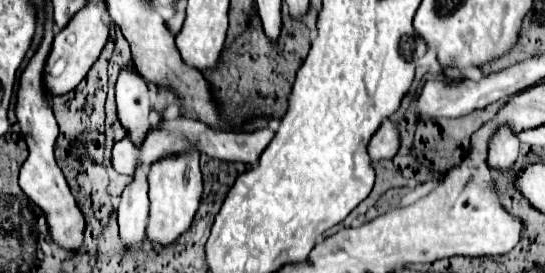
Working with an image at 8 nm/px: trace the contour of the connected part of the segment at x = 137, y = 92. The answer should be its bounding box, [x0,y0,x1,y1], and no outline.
[115,62,151,146]

